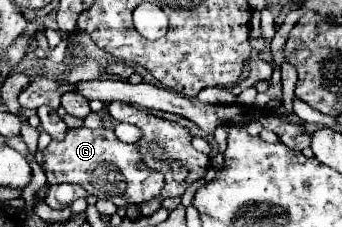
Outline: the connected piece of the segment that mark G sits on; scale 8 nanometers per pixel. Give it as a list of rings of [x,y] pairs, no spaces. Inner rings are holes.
[[[71,128],[63,142],[51,142],[43,152],[47,184],[79,184],[97,198],[109,198],[119,208],[129,204],[145,204],[159,196],[163,174],[151,170],[135,144],[121,142],[113,130],[105,128]]]

